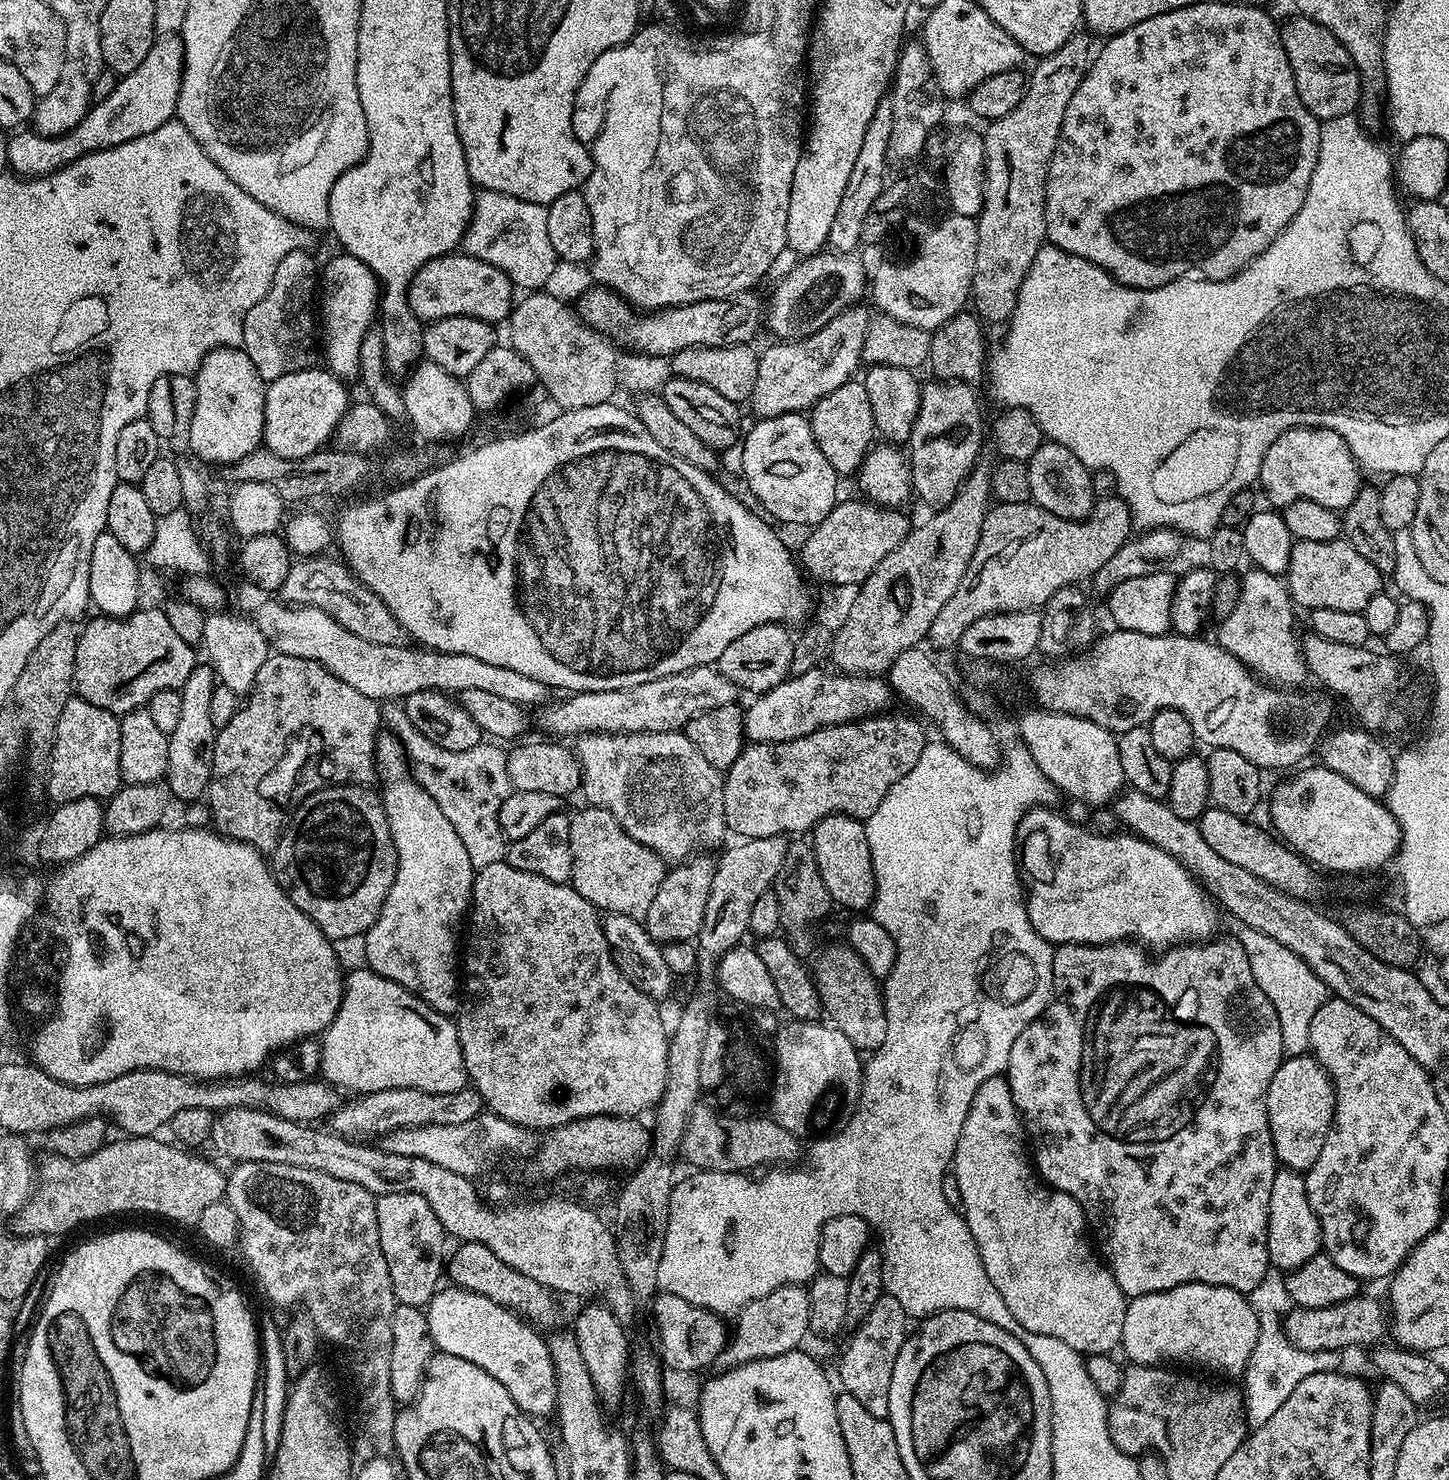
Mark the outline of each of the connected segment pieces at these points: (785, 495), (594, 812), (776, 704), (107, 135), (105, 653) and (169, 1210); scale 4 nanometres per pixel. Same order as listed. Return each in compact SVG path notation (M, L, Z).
M791 412L766 416L755 422L757 424L749 432L747 429L743 437L740 464L748 479L748 488L760 499L763 511L773 521L781 520L784 524L813 526L822 522L837 504L838 477L834 466L830 466L822 450L818 450L818 442L814 442L809 417Z
M584 806L581 812L570 816L570 858L572 859L571 885L586 902L590 902L601 913L626 914L643 921L646 910L658 895L658 886L666 871L665 861L654 850L634 842L610 810L595 806Z
M818 667L806 674L790 676L778 686L755 697L751 706L745 709L745 737L753 743L764 744L793 741L814 730L883 713L892 696L894 698L889 681L879 675L847 675L832 670L828 676L825 670Z
M161 35L138 70L121 75L116 89L105 101L93 103L86 118L66 136L42 136L35 130L20 130L8 141L8 168L21 178L49 176L87 152L113 148L150 130L158 130L176 116L180 83L184 81L184 42L179 35Z
M159 607L143 608L130 613L129 616L97 615L97 620L90 621L79 633L80 641L74 662L75 695L94 706L102 706L102 710L114 713L117 718L136 708L145 707L148 700L162 690L183 688L198 663L197 649L182 642L182 637L170 627L170 621L163 610Z
M129 1135L120 1139L105 1143L96 1153L81 1160L45 1155L44 1165L38 1168L38 1183L32 1199L22 1209L24 1224L28 1227L25 1229L53 1238L87 1220L112 1216L115 1212L149 1212L168 1220L196 1222L206 1206L225 1199L225 1173L196 1156L200 1154L193 1154L175 1143L167 1144L155 1135Z

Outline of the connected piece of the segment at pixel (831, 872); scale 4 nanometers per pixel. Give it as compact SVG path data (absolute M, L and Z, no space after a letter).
M834 814L822 818L816 823L815 828L811 829L810 847L814 854L814 860L818 866L818 874L822 874L822 886L826 886L826 890L830 894L833 905L849 908L850 911L856 912L852 914L860 914L865 910L872 908L872 899L876 893L876 879L874 878L874 870L876 869L876 861L870 854L870 842L866 838L866 830L864 829L865 821L855 820L853 816L843 816L842 814Z

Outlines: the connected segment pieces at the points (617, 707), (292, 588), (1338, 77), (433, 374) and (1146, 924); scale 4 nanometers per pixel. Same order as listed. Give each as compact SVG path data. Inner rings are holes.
M715 666L691 668L678 674L670 674L662 678L654 678L654 682L642 682L638 686L619 688L618 690L602 690L601 692L577 692L569 695L568 700L556 700L543 705L539 709L540 724L547 735L552 738L579 738L585 734L597 732L679 732L683 730L698 714L706 714L706 710L718 710L718 706L737 703L738 690L730 678L726 678Z
M328 554L300 558L289 567L286 582L280 588L278 596L281 601L292 606L309 604L312 608L330 614L350 634L358 634L358 638L366 638L366 642L374 642L382 646L405 643L406 633L403 626L390 614L386 602L374 594L366 585L348 571L347 564L339 559L331 560Z
M1299 14L1293 16L1288 25L1280 28L1280 37L1286 50L1286 58L1290 58L1290 70L1294 74L1294 86L1298 86L1298 98L1302 98L1306 110L1310 110L1310 114L1314 114L1321 122L1353 115L1360 104L1362 81L1360 71L1356 69L1356 63L1350 58L1346 46L1342 46L1342 42L1338 42L1338 38L1334 38L1334 34L1330 34L1330 30L1318 21Z
M424 358L409 371L402 384L407 423L416 427L419 439L424 442L453 442L478 416L470 402L467 383L454 374L446 374L442 366Z
M1037 806L1031 808L1020 820L1020 825L1015 830L1018 837L1018 864L1022 869L1022 880L1026 885L1026 903L1028 905L1028 917L1038 930L1038 934L1044 941L1059 946L1062 944L1114 944L1117 942L1139 942L1141 945L1152 944L1156 948L1163 949L1165 946L1179 946L1185 942L1207 941L1215 932L1217 905L1212 896L1205 891L1199 880L1181 866L1166 850L1154 846L1150 842L1141 840L1135 834L1115 834L1111 836L1097 835L1092 829L1083 824L1075 824L1067 820L1060 812L1055 812L1049 806Z

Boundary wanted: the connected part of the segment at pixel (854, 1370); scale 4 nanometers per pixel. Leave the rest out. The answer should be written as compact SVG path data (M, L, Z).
M887 1294L878 1298L866 1314L866 1318L861 1324L855 1325L852 1337L848 1340L848 1345L844 1348L844 1353L840 1356L840 1384L843 1391L848 1392L874 1418L887 1420L890 1410L890 1378L894 1378L894 1362L898 1362L898 1350L902 1350L904 1341L910 1335L910 1317L905 1312L904 1307Z

